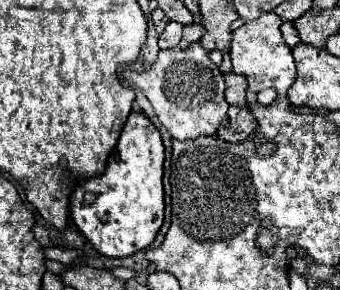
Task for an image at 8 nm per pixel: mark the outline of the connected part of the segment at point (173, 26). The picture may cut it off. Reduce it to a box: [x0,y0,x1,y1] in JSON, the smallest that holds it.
[159,21,183,49]

